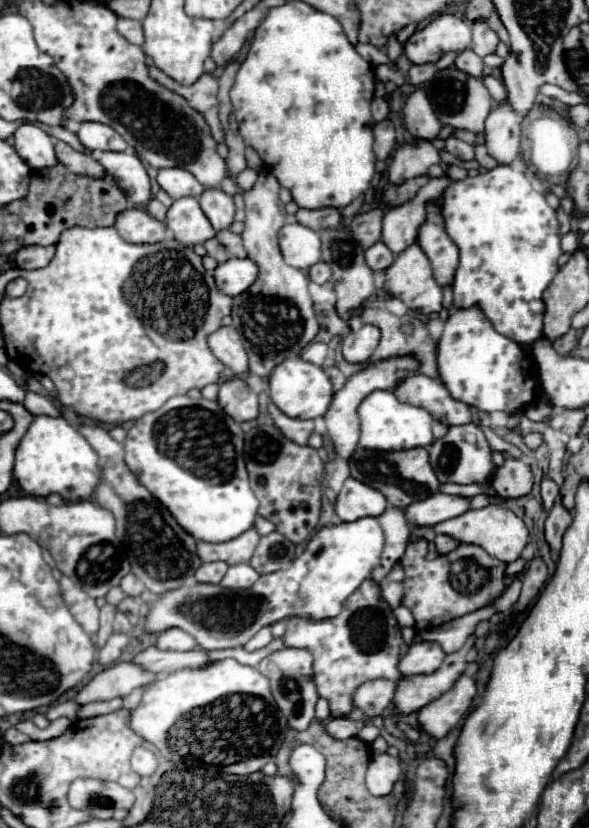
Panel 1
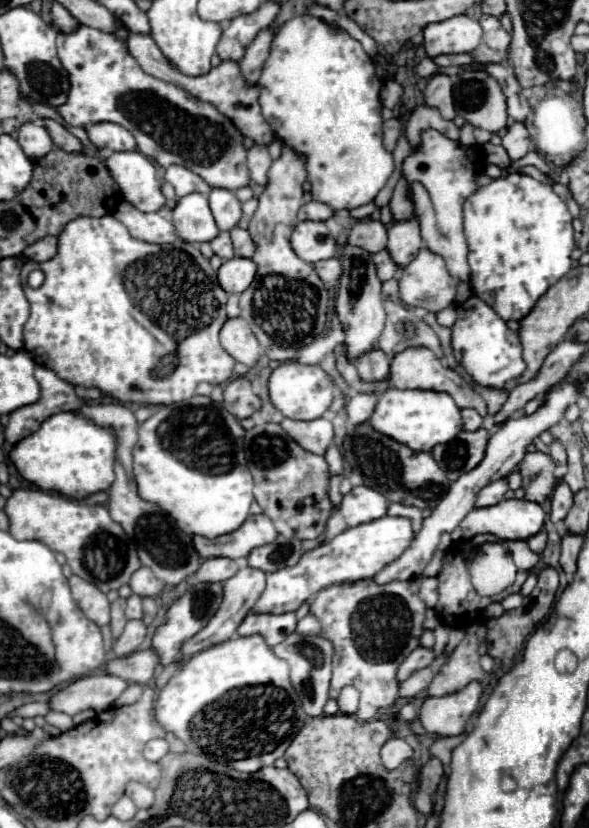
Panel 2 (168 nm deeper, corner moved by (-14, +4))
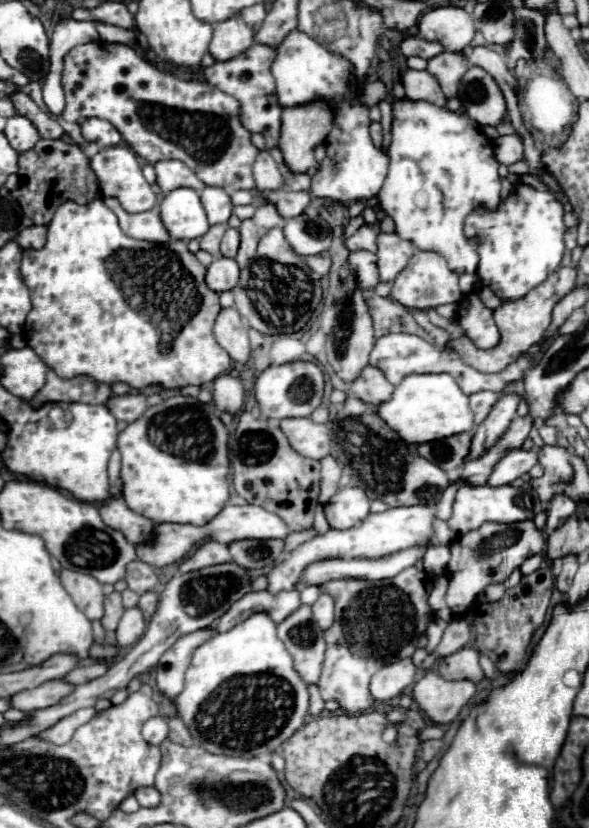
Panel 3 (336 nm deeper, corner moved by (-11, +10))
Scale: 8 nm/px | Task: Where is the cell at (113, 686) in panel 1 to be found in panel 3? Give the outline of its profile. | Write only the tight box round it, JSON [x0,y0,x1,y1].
[8,679,74,713]

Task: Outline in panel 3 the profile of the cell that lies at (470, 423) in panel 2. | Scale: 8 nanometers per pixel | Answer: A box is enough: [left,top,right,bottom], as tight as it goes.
[470,391,502,423]

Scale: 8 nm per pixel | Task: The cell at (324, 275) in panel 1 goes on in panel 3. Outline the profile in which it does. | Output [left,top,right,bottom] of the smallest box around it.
[306,251,332,277]

